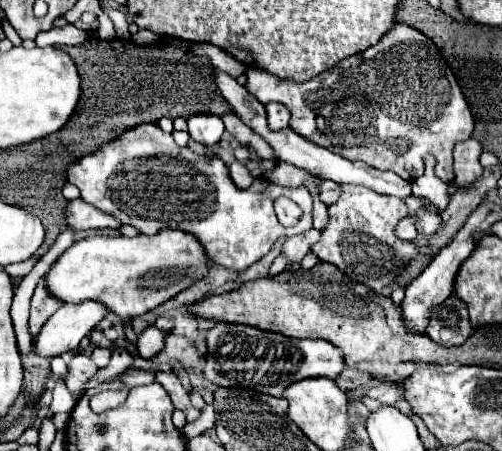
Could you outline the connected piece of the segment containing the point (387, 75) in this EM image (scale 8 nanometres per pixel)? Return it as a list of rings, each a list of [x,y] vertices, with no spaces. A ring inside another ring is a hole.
[[[397,24],[373,48],[341,60],[331,70],[307,82],[277,80],[277,76],[269,76],[259,68],[247,68],[245,74],[247,90],[263,106],[269,102],[279,102],[289,108],[291,128],[297,134],[347,160],[363,160],[369,166],[393,170],[407,182],[413,182],[413,178],[423,174],[427,154],[435,156],[435,174],[443,182],[453,182],[453,146],[457,140],[467,140],[473,132],[473,114],[443,54],[431,38],[407,24]]]

